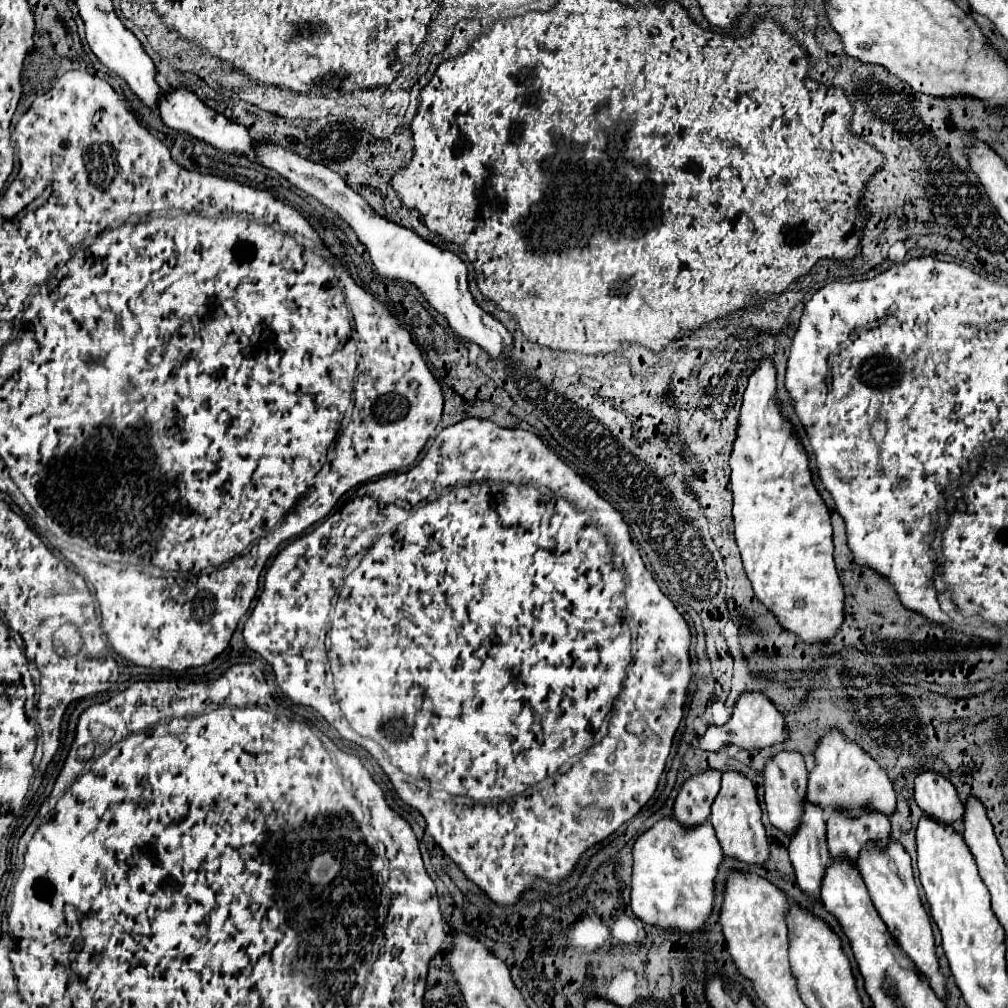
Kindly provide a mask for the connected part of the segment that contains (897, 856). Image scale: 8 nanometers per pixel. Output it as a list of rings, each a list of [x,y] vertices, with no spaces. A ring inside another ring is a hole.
[[[889,840],[889,844],[885,844],[885,848],[877,848],[877,844],[873,844],[873,846],[869,844],[869,848],[861,848],[861,856],[857,858],[857,868],[863,876],[863,882],[867,884],[869,896],[871,896],[879,916],[887,924],[889,932],[895,936],[897,944],[915,962],[915,966],[929,978],[929,984],[935,990],[935,994],[939,998],[945,998],[945,978],[939,974],[931,922],[921,904],[919,890],[915,886],[915,878],[913,878],[911,858],[905,852],[905,848],[901,848],[901,844],[897,844],[897,840]]]

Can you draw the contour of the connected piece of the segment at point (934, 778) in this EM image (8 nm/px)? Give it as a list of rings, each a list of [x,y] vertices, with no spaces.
[[[935,770],[915,776],[915,802],[923,812],[945,824],[953,824],[963,816],[963,802],[953,784]]]

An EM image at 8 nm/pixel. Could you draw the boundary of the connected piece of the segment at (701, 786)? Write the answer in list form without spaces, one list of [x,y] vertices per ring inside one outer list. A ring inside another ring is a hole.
[[[705,770],[687,778],[675,798],[673,814],[685,826],[697,826],[711,814],[711,804],[719,792],[719,770]]]

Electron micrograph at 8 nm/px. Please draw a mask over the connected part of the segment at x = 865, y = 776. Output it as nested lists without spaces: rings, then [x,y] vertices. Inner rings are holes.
[[[835,728],[821,736],[813,752],[813,770],[809,772],[807,800],[821,804],[823,808],[847,808],[851,814],[859,814],[863,808],[879,810],[883,814],[893,814],[895,810],[895,790],[887,772],[865,752],[855,740],[841,736]]]

